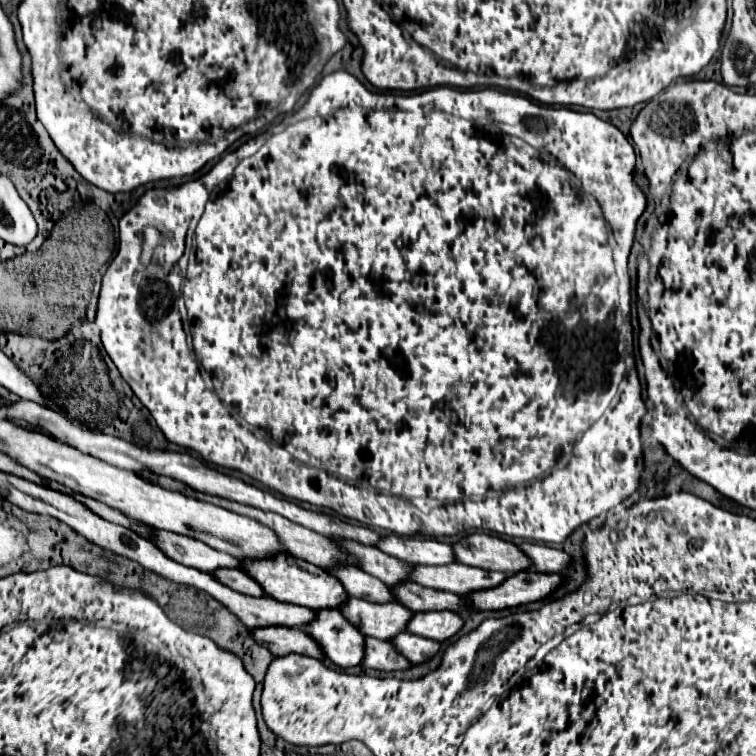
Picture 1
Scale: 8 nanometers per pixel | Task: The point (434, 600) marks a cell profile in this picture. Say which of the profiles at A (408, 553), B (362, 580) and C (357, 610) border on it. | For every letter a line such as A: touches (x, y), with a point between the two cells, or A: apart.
A: apart
B: touches (392, 593)
C: touches (404, 606)

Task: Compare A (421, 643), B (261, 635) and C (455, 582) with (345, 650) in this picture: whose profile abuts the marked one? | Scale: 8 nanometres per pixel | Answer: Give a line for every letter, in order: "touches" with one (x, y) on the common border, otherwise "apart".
A: apart
B: touches (315, 643)
C: apart

